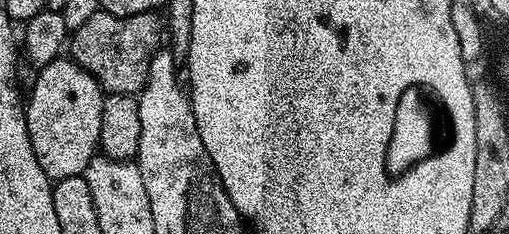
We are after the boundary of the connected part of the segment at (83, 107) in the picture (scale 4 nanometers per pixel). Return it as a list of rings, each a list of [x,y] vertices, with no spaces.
[[[57,57],[38,71],[36,85],[29,92],[25,115],[30,133],[33,153],[38,157],[38,165],[55,181],[71,175],[83,175],[96,154],[101,135],[101,115],[104,108],[105,94],[97,80],[77,63],[66,57]]]

